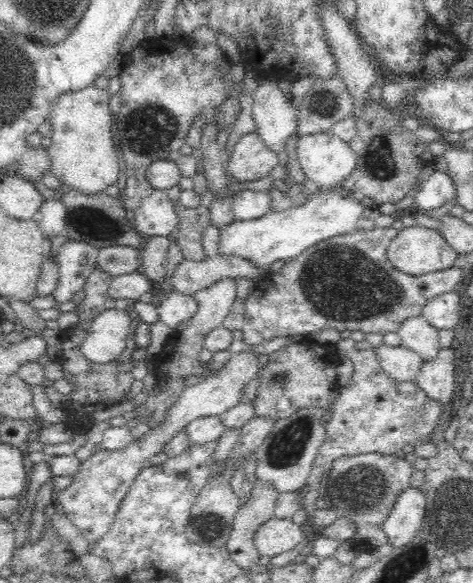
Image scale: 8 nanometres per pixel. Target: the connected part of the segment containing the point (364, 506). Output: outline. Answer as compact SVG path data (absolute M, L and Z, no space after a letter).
M378 452L341 456L335 460L330 468L330 478L325 477L328 484L324 485L330 486L330 492L338 494L334 500L340 500L340 490L342 490L341 507L344 511L338 515L350 519L355 524L356 534L350 541L352 544L359 546L366 542L368 546L383 546L388 543L382 525L400 493L410 486L412 472L414 466L406 459Z

